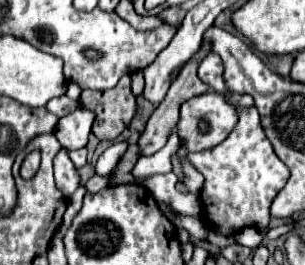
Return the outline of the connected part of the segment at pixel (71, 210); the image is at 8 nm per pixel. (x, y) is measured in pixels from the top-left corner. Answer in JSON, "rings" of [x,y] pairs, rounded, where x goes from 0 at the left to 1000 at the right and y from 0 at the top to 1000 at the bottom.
{"rings":[[[262,698],[249,721],[239,728],[236,743],[223,758],[223,777],[216,800],[210,804],[210,838],[203,838],[203,860],[184,875],[184,891],[190,898],[203,898],[203,883],[210,883],[210,868],[230,853],[230,823],[252,808],[269,781],[272,747],[282,732],[282,709],[275,698]]]}

